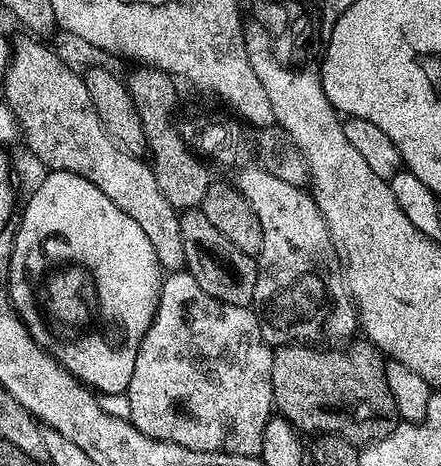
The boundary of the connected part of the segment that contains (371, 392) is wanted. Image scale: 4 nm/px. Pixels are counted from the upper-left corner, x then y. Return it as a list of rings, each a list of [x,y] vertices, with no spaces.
[[[360,340],[342,349],[312,349],[309,343],[276,346],[271,363],[276,412],[302,434],[337,434],[358,447],[391,435],[399,417],[388,389],[387,361],[372,341]]]

